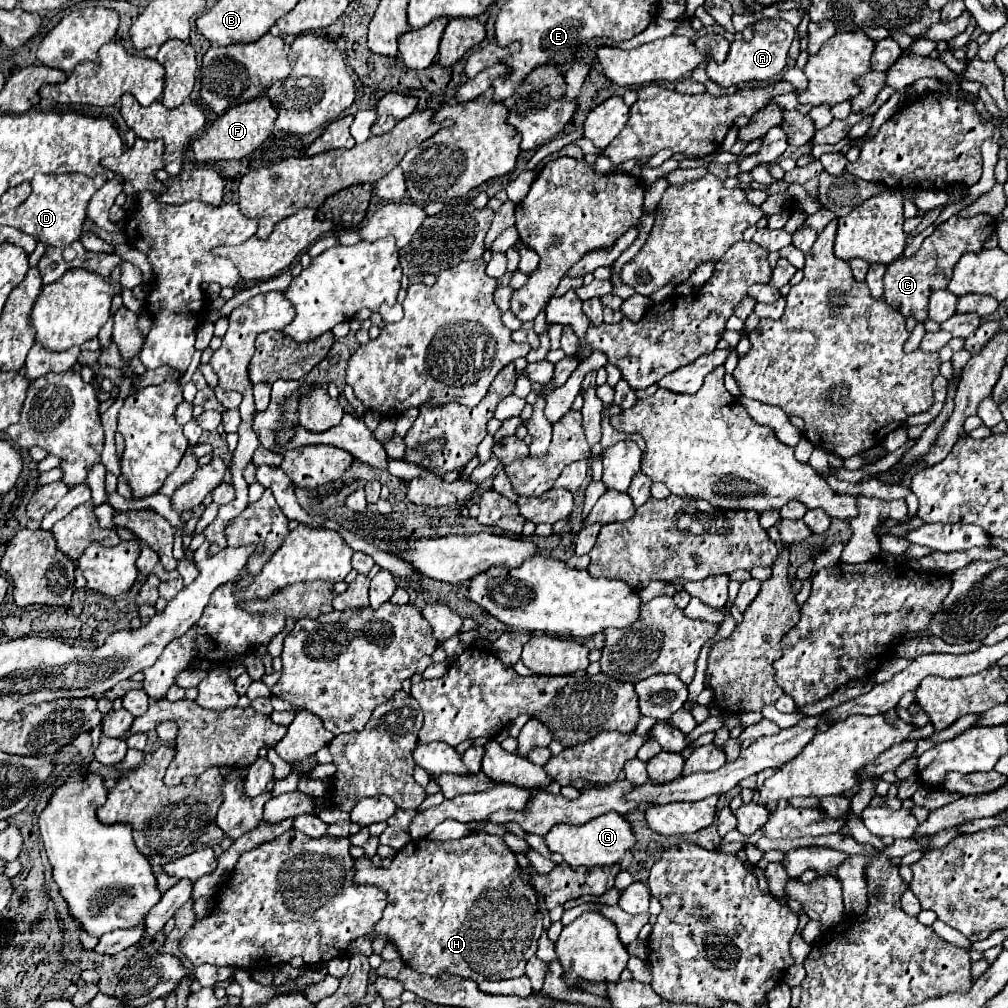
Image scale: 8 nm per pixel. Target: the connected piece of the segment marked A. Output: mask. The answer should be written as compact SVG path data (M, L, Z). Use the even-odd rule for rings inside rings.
M760 19L754 25L754 37L750 41L744 41L744 39L732 41L728 57L724 63L716 63L716 61L708 63L708 67L706 67L708 77L722 87L740 85L746 81L770 81L770 79L774 79L786 67L788 47L792 43L794 31L796 29L784 19Z

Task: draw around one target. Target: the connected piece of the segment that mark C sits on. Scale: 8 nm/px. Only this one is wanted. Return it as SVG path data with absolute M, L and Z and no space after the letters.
M952 215L944 223L936 225L934 233L924 239L918 253L906 261L896 259L888 265L884 275L884 295L882 299L894 307L904 317L914 317L916 321L924 321L928 317L928 297L938 291L946 289L952 279L952 269L958 259L968 251L980 251L984 241L994 233L996 221L992 215L974 215L974 217L960 217Z

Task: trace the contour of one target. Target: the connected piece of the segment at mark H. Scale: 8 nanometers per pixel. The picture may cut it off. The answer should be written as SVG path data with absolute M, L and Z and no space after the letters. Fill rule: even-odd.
M480 831L456 841L410 841L394 855L388 869L376 867L368 857L361 857L364 855L362 847L351 846L350 855L356 859L354 881L378 885L388 895L384 917L376 923L372 937L386 935L398 947L408 967L426 975L448 971L476 983L524 975L524 965L536 955L536 941L542 935L542 911L538 909L536 891L520 877L514 851L510 851L498 835Z

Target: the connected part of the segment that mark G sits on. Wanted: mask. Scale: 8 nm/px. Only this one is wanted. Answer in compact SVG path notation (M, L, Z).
M604 813L592 821L588 821L582 827L574 825L554 825L546 835L544 843L552 853L560 853L564 861L572 867L594 867L594 865L614 865L622 859L622 855L634 845L634 833L630 829L630 823L618 815L618 813Z

